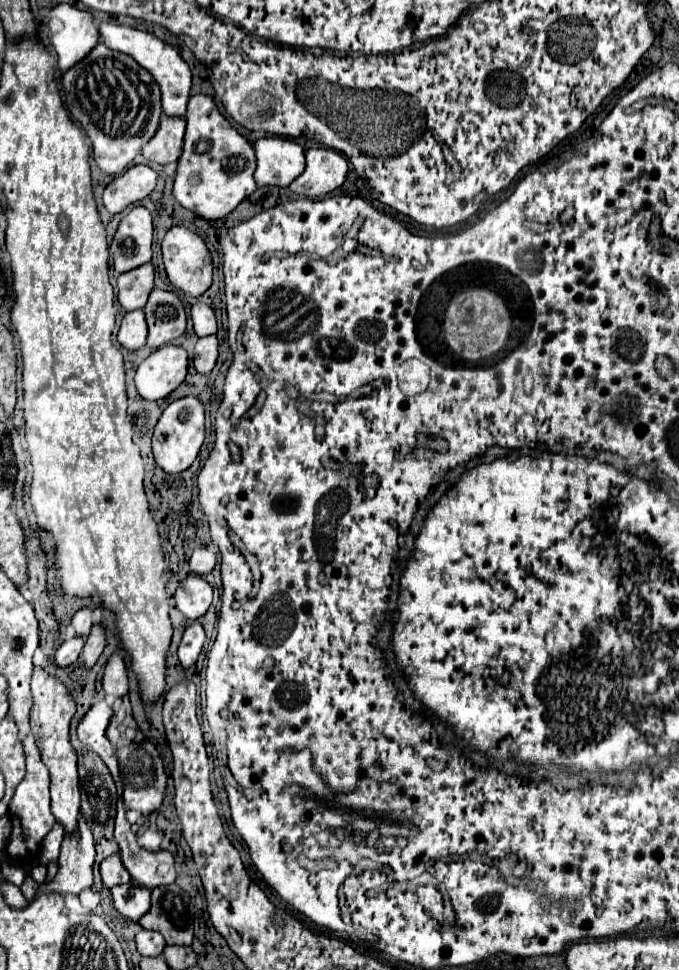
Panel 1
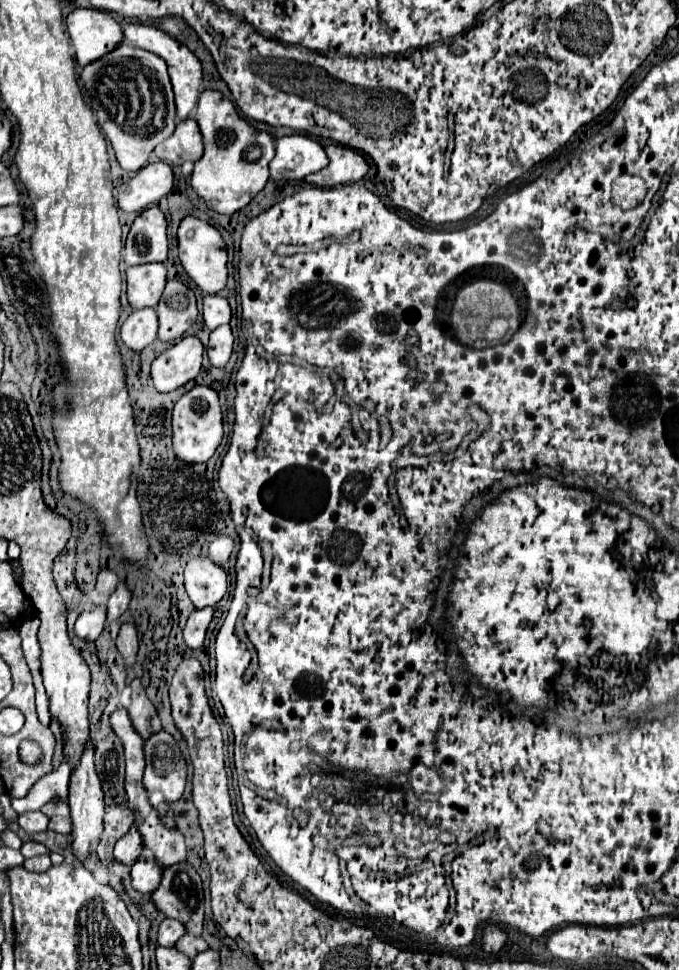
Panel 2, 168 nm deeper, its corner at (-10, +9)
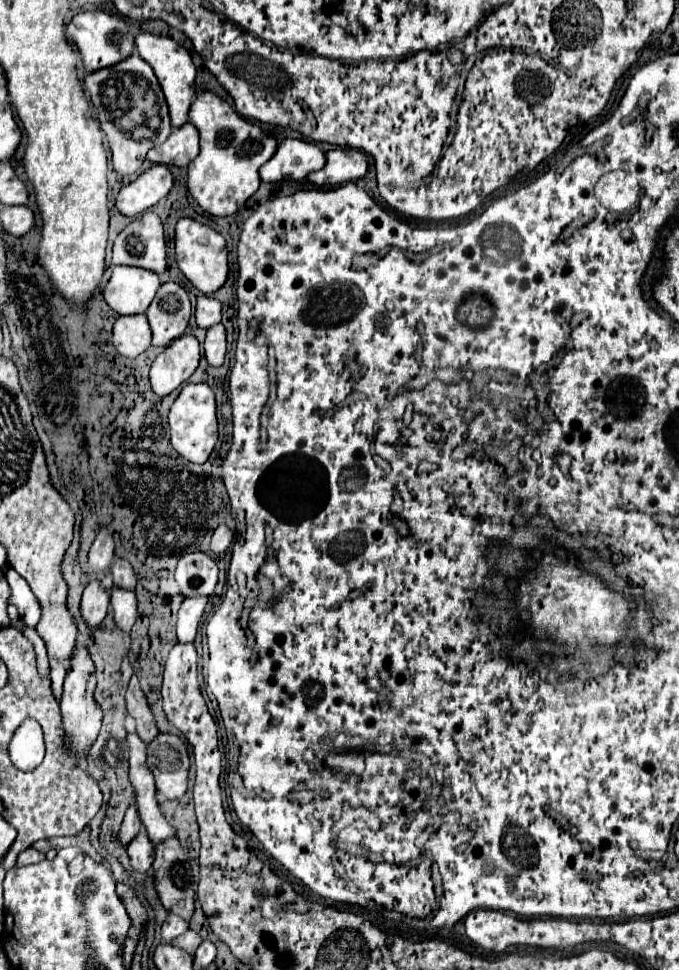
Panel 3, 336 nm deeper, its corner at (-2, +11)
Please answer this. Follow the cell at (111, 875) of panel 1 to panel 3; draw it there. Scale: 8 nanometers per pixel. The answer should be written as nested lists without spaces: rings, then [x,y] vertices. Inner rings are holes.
[[[133,804],[133,806],[127,810],[127,814],[125,814],[125,820],[123,820],[121,830],[119,830],[119,834],[117,834],[117,840],[119,840],[121,846],[127,846],[139,832],[141,832],[141,820],[139,820],[137,808],[135,808],[135,804]]]

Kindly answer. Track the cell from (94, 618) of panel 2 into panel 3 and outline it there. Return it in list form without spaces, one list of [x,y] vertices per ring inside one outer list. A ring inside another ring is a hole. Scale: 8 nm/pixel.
[[[99,582],[87,584],[81,598],[81,618],[87,626],[99,626],[107,614],[109,594],[99,588]]]

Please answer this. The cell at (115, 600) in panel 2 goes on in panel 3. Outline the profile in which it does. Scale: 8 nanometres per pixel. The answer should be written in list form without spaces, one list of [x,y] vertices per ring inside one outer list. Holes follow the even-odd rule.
[[[117,558],[111,566],[111,576],[113,576],[113,584],[123,588],[123,590],[133,590],[137,580],[135,580],[135,574],[133,574],[133,568],[127,560],[123,558]]]

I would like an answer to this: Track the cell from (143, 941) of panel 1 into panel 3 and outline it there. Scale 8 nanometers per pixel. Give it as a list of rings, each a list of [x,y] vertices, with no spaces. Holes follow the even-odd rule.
[[[167,916],[167,920],[163,922],[163,926],[161,926],[161,938],[165,940],[165,942],[171,942],[173,938],[177,938],[177,936],[181,936],[183,932],[187,932],[187,928],[189,928],[189,924],[187,924],[187,920],[183,920],[183,918],[177,918],[177,916]]]

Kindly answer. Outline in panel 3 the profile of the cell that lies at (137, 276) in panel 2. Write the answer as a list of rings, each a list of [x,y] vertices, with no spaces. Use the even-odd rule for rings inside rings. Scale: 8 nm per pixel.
[[[115,266],[103,296],[117,314],[145,314],[159,286],[161,280],[155,272],[145,268]]]

